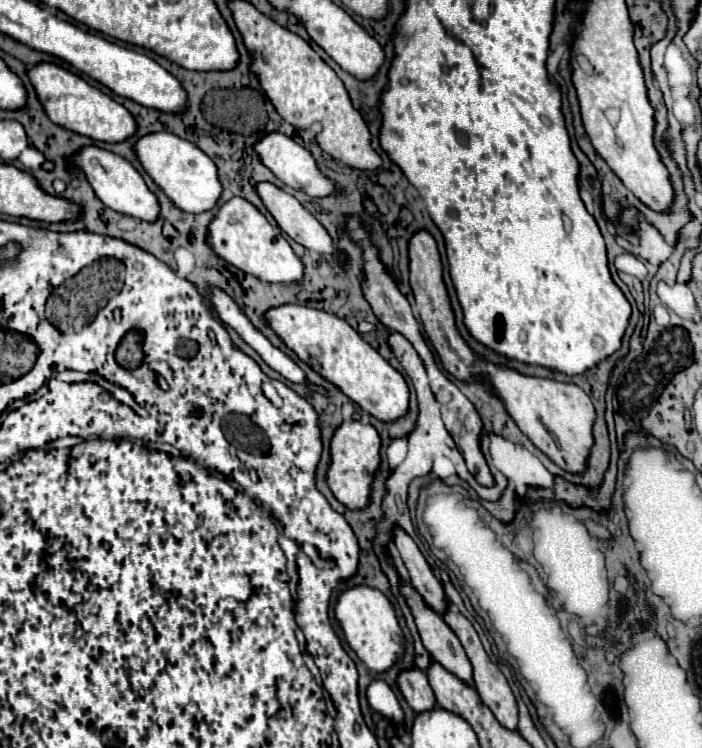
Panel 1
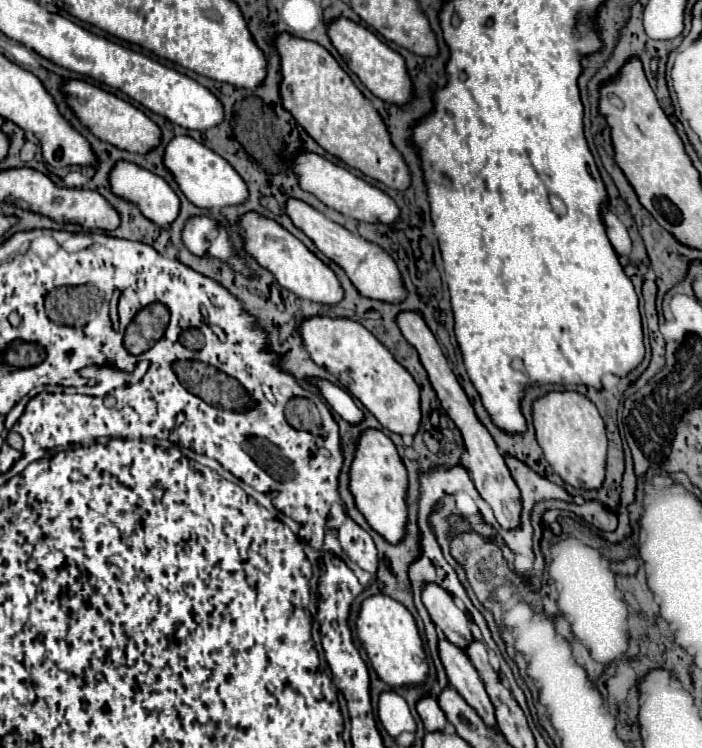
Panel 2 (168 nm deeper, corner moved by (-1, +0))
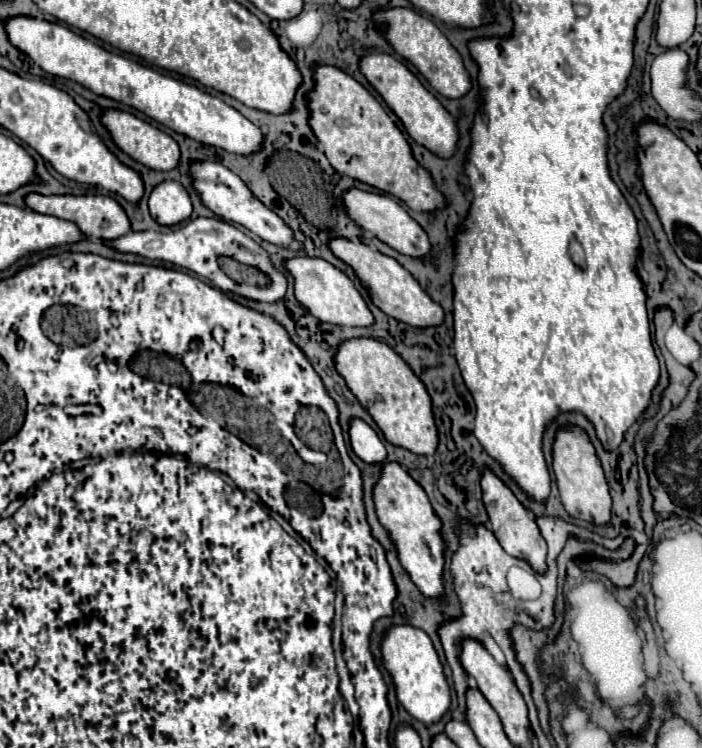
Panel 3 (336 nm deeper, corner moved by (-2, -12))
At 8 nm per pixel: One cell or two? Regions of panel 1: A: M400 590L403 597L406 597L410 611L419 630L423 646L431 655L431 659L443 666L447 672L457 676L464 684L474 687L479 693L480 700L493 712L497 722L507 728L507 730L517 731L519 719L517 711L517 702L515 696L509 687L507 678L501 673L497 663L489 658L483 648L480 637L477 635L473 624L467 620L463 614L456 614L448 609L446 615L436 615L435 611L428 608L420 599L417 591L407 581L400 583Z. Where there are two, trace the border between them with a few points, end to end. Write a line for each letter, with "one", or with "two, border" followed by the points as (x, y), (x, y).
A: two, border (442, 617), (466, 653), (472, 667), (474, 686)

